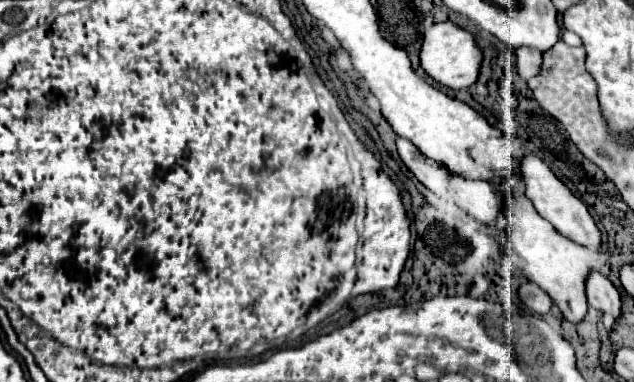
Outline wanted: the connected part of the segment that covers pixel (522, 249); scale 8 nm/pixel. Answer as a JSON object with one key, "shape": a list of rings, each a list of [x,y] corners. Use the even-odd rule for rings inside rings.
{"shape":[[[514,168],[508,172],[504,182],[498,186],[500,194],[504,196],[504,216],[510,222],[510,246],[514,252],[524,260],[524,272],[532,282],[536,282],[540,288],[550,292],[554,304],[558,304],[564,320],[578,324],[588,312],[586,304],[586,292],[584,292],[584,282],[586,282],[586,272],[590,268],[602,266],[610,257],[609,250],[606,254],[600,254],[596,250],[584,248],[572,240],[566,240],[550,222],[546,222],[534,208],[534,204],[526,198],[524,188],[522,188],[522,174]]]}

